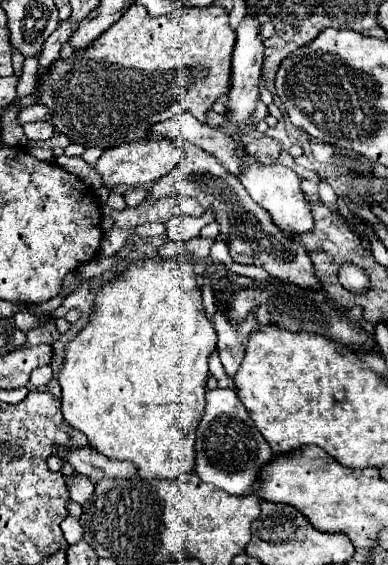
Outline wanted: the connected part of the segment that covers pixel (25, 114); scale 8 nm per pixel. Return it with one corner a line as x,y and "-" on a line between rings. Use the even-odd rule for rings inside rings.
34,104
34,106
20,110
16,120
20,126
24,126
28,122
52,122
52,110
44,104

